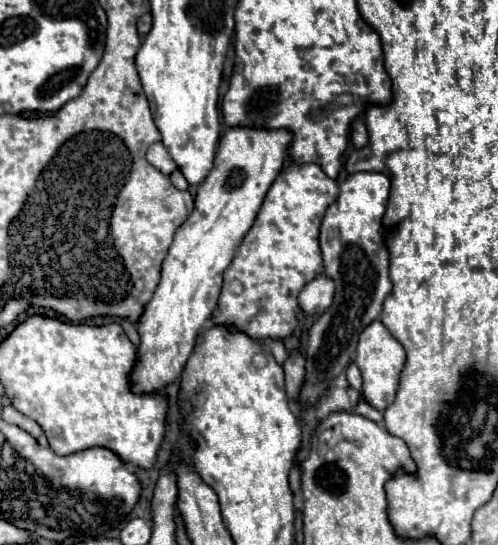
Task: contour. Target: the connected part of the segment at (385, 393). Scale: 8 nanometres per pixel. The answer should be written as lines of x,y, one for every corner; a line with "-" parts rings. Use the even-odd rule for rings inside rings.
375,319
371,325
363,329
359,335
359,345
357,345
357,357
355,365
361,369
363,375
363,397
379,411
389,407
395,399
395,391
399,387
399,371
403,371
405,363
405,351
399,341
391,337
391,333
383,327
379,319

